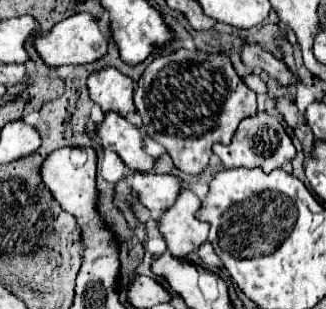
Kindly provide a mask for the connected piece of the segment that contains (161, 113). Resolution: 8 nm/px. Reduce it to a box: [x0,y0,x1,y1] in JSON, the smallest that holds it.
[135,48,257,174]

